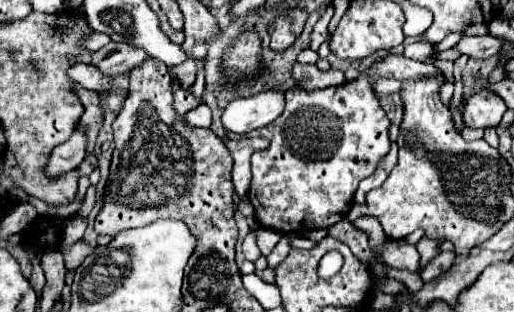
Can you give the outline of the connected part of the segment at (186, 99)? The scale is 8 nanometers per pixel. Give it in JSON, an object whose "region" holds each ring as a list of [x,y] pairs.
{"region":[[[180,83],[174,85],[174,111],[178,115],[184,115],[186,111],[190,111],[192,107],[196,107],[196,101],[194,97],[190,95],[188,89],[184,89]]]}

